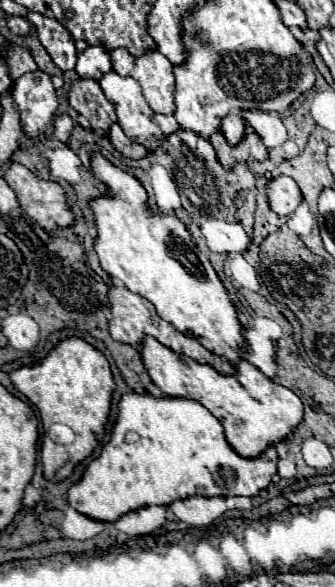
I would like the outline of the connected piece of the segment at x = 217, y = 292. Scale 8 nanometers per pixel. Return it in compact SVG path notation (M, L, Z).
M102 152L90 154L94 176L106 186L106 196L90 200L98 236L94 250L100 266L124 284L130 292L140 294L156 306L156 312L184 334L190 332L214 354L226 356L232 364L244 358L242 326L234 304L214 272L210 260L200 254L192 234L174 214L154 212L148 204L148 192L134 174L114 166Z

